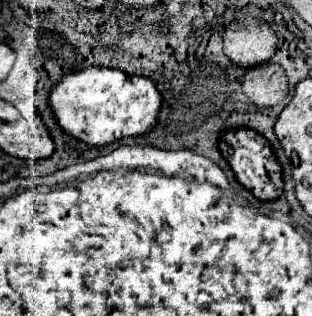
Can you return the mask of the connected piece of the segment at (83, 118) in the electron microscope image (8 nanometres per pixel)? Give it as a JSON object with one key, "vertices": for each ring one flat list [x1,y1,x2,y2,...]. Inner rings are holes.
{"vertices":[[102,65,62,75,48,95,48,107,60,129,90,145,106,145,122,137,148,133,156,125,160,103,162,95,150,79]]}

